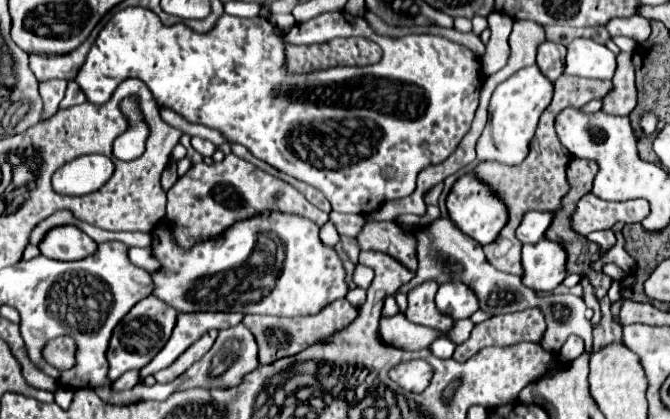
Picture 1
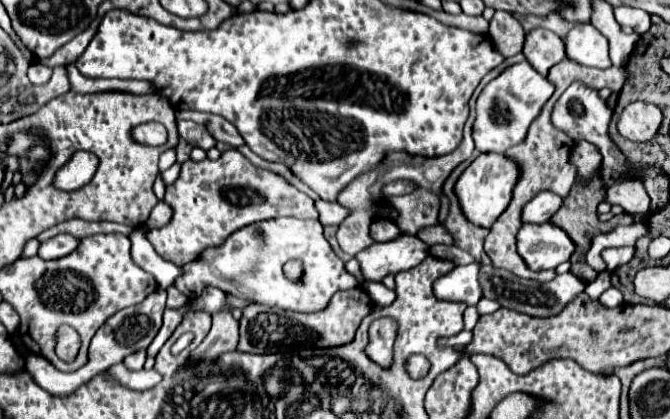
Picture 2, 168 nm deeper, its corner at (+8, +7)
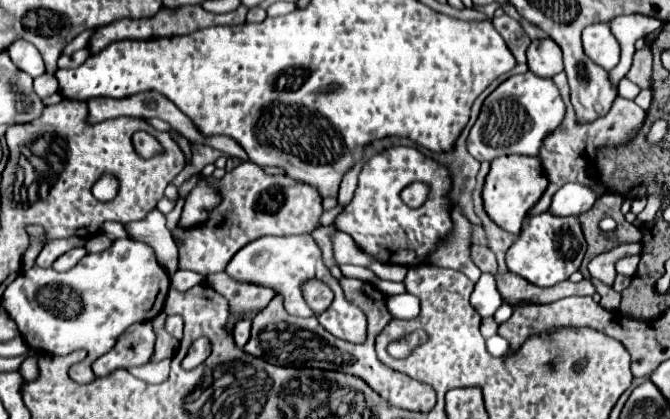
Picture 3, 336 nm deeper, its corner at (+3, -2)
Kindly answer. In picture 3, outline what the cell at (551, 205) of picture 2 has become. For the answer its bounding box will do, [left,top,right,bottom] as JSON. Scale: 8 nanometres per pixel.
[549,184,597,216]

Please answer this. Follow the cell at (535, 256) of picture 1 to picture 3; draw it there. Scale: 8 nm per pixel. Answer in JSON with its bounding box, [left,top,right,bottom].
[507,212,585,286]

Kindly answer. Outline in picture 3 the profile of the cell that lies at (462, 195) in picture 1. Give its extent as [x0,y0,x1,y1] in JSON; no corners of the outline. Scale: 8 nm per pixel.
[481,156,547,234]

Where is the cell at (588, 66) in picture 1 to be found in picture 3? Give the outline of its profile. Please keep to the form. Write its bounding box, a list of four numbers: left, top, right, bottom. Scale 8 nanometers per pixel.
[583,24,619,70]

